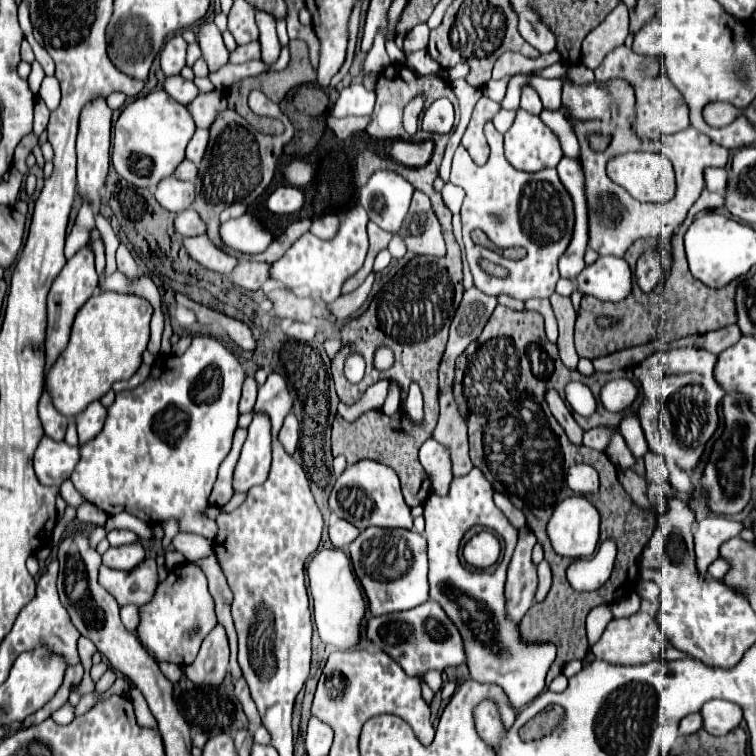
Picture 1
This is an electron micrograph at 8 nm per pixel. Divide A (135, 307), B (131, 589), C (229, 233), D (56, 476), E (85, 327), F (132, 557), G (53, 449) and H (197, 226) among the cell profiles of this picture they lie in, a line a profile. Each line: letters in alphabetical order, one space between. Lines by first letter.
A E
B
C
D G
F
H

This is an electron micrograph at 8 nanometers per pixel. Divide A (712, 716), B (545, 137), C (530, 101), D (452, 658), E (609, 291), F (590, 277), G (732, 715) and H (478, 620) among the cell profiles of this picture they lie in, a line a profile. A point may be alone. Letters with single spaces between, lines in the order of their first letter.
A G
B
C
D
E F
H

